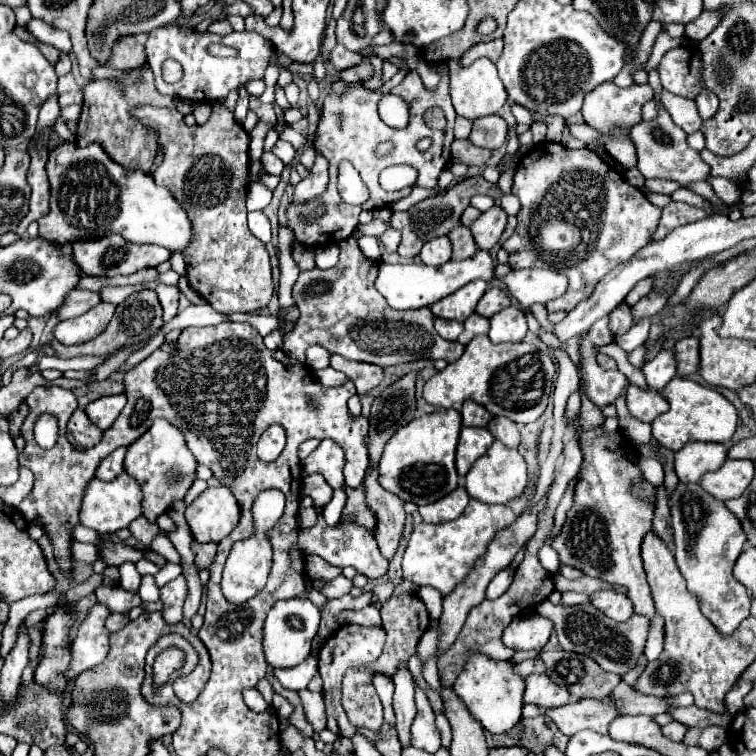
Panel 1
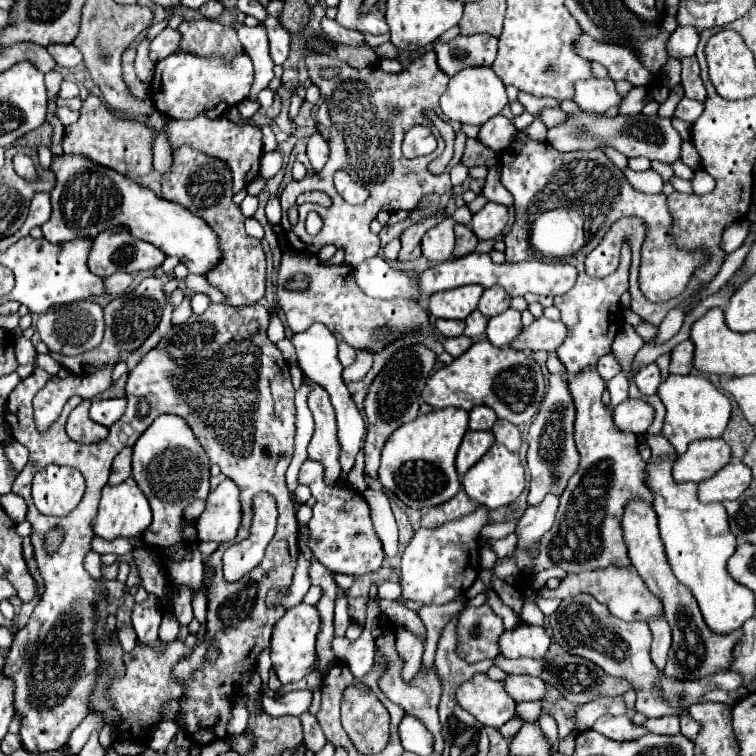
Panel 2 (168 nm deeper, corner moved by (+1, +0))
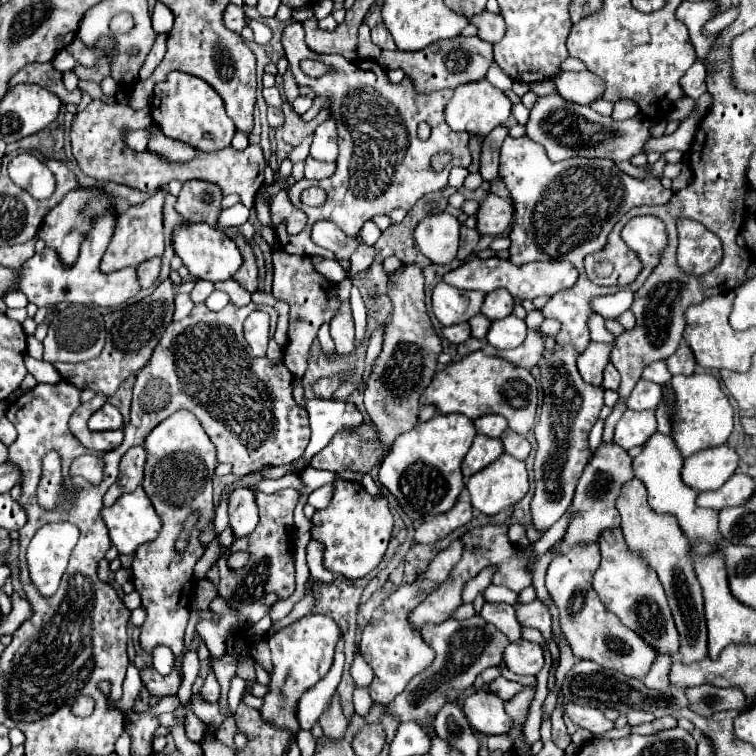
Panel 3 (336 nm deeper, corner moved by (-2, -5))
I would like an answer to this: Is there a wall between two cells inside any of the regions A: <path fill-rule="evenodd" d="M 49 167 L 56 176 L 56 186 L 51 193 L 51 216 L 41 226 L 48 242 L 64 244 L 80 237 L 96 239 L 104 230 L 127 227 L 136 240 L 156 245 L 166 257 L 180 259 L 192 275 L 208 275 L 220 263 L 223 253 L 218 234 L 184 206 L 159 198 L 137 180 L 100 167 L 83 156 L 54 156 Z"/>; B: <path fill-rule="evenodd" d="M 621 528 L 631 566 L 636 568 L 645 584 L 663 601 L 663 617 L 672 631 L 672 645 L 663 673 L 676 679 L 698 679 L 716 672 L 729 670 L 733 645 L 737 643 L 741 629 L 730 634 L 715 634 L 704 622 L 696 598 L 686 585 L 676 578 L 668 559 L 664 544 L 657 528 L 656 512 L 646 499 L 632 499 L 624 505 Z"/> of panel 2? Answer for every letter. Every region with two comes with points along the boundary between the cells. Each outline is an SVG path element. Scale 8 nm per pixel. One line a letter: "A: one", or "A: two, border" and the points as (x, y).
A: one
B: one

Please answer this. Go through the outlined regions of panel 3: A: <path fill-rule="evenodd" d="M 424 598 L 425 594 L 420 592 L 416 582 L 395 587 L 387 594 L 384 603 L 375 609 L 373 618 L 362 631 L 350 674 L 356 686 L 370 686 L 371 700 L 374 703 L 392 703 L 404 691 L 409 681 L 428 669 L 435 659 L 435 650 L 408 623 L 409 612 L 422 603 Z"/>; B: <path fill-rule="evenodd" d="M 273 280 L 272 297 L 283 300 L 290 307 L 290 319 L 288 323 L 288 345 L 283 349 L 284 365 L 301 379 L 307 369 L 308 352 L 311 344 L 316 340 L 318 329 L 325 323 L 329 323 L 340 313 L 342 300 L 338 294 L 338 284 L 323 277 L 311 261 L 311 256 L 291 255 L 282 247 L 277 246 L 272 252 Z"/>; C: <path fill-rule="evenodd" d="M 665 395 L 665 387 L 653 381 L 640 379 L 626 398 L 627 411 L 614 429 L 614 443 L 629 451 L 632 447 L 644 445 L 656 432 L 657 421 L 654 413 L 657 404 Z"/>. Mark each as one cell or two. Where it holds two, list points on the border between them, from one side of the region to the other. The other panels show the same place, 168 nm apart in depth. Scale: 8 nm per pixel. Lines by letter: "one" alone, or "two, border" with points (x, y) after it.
A: two, border (357, 652), (372, 670), (370, 685)
B: one
C: two, border (627, 408), (636, 411), (644, 409), (653, 411)

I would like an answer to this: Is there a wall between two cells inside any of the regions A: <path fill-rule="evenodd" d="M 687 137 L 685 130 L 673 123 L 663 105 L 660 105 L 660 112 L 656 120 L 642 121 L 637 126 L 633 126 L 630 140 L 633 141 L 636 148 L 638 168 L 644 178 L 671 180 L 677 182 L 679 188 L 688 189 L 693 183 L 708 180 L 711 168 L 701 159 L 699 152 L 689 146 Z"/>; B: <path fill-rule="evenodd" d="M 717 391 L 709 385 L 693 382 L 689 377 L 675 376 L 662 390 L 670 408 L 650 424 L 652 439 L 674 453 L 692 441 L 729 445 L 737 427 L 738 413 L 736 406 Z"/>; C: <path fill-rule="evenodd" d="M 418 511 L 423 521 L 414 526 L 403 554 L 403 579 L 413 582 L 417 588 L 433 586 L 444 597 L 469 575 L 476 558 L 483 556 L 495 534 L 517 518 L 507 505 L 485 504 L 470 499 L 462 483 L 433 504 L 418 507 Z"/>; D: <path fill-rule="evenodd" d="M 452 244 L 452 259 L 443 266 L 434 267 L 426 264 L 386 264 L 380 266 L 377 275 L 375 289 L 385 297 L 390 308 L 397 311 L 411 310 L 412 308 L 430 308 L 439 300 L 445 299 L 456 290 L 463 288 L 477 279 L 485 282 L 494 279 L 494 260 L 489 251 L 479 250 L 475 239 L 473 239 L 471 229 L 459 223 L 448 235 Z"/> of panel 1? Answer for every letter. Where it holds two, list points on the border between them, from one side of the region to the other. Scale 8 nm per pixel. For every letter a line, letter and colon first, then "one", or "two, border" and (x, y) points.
A: one
B: one
C: two, border (470, 499), (464, 509), (454, 519), (440, 523), (423, 521)
D: two, border (478, 249), (465, 259), (451, 259)

